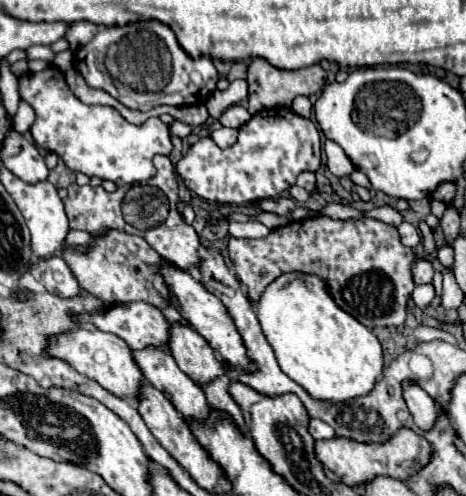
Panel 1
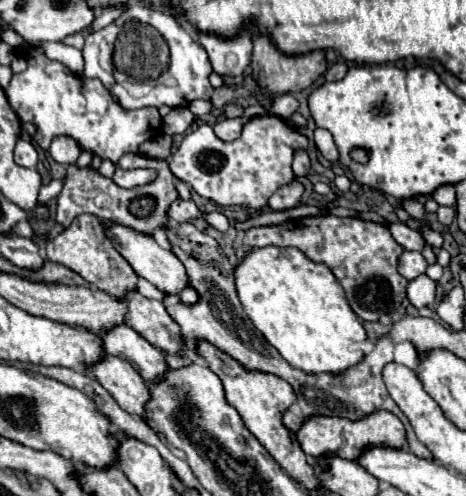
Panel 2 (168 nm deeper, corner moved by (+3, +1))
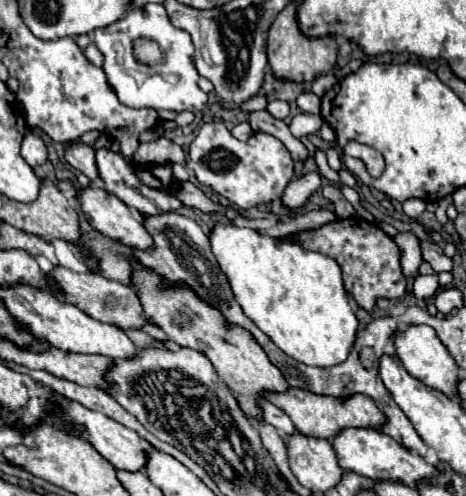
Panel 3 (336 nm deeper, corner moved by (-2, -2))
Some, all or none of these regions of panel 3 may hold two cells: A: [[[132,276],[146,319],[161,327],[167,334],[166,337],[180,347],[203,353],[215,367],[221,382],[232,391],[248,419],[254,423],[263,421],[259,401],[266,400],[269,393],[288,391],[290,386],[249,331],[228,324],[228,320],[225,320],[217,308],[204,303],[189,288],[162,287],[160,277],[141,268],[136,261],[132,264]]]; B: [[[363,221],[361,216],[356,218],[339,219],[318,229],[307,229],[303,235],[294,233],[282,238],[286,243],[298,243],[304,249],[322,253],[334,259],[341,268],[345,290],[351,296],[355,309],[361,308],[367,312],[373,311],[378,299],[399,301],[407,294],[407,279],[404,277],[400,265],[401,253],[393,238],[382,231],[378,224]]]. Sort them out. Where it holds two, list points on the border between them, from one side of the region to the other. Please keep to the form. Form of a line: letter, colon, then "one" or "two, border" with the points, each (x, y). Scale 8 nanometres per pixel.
A: one
B: one

